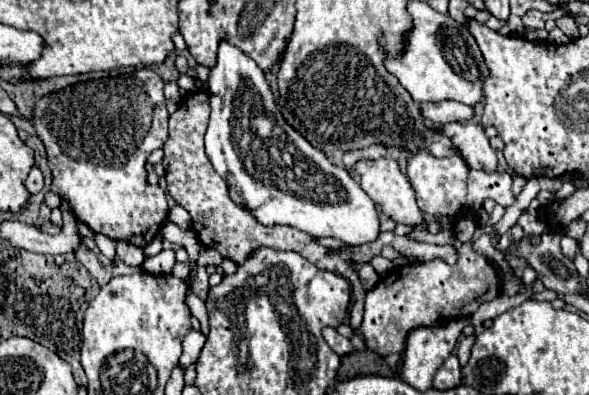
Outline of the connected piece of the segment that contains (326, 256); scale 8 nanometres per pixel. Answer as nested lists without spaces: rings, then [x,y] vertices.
[[[195,92],[195,94],[185,96],[181,100],[179,108],[169,116],[169,140],[163,146],[163,152],[165,152],[163,166],[167,172],[165,174],[167,192],[179,206],[183,206],[191,214],[191,220],[193,220],[191,226],[197,232],[197,236],[205,248],[217,250],[223,258],[229,258],[235,264],[245,262],[245,258],[249,258],[253,254],[253,250],[257,250],[257,248],[293,250],[293,252],[299,252],[309,262],[313,262],[319,270],[329,270],[333,274],[341,274],[343,278],[347,278],[351,282],[351,296],[353,298],[351,298],[351,308],[349,308],[349,322],[353,328],[359,328],[361,320],[363,320],[365,290],[361,286],[357,272],[347,264],[347,260],[355,260],[355,262],[365,264],[373,256],[377,256],[385,244],[389,244],[399,254],[411,258],[411,262],[429,262],[429,260],[437,260],[437,258],[441,258],[443,262],[449,262],[449,266],[453,266],[453,262],[457,262],[457,248],[451,244],[437,246],[437,244],[415,242],[415,240],[409,240],[403,236],[395,236],[393,232],[381,232],[377,236],[377,242],[367,242],[365,246],[359,246],[355,250],[341,248],[339,254],[331,256],[329,248],[319,246],[309,234],[305,234],[301,230],[295,230],[291,226],[263,226],[263,224],[259,224],[249,210],[237,206],[229,198],[229,190],[227,190],[225,180],[213,170],[209,158],[205,156],[203,130],[207,130],[209,114],[211,114],[211,106],[209,106],[209,96],[205,92]]]

